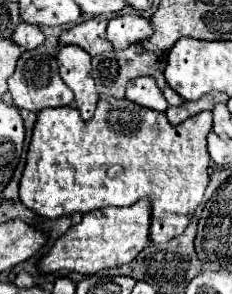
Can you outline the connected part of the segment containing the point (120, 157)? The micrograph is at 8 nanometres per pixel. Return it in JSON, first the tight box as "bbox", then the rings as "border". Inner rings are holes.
{"bbox":[20,98,212,244],"border":[[[100,98],[92,120],[82,120],[78,108],[44,108],[38,112],[32,142],[28,148],[26,166],[20,182],[20,200],[24,206],[46,218],[68,216],[74,212],[86,214],[88,210],[106,206],[130,206],[138,198],[150,198],[154,206],[154,230],[150,238],[154,244],[164,244],[186,230],[208,186],[210,156],[206,150],[206,136],[212,130],[212,112],[204,110],[174,126],[164,112],[144,108],[132,100]]]}

